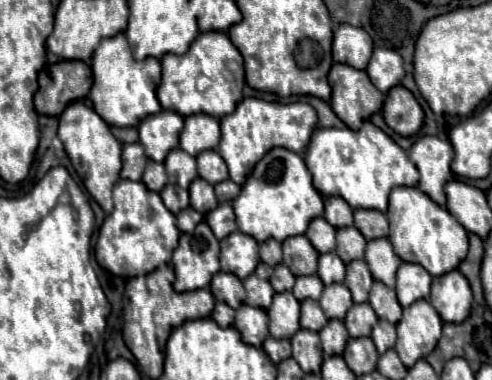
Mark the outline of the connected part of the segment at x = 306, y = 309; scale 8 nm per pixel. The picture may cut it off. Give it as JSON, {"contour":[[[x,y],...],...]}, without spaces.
{"contour":[[[304,300],[302,302],[302,316],[300,316],[300,326],[306,330],[314,330],[318,332],[320,328],[324,328],[328,324],[322,308],[318,302],[314,300]]]}

